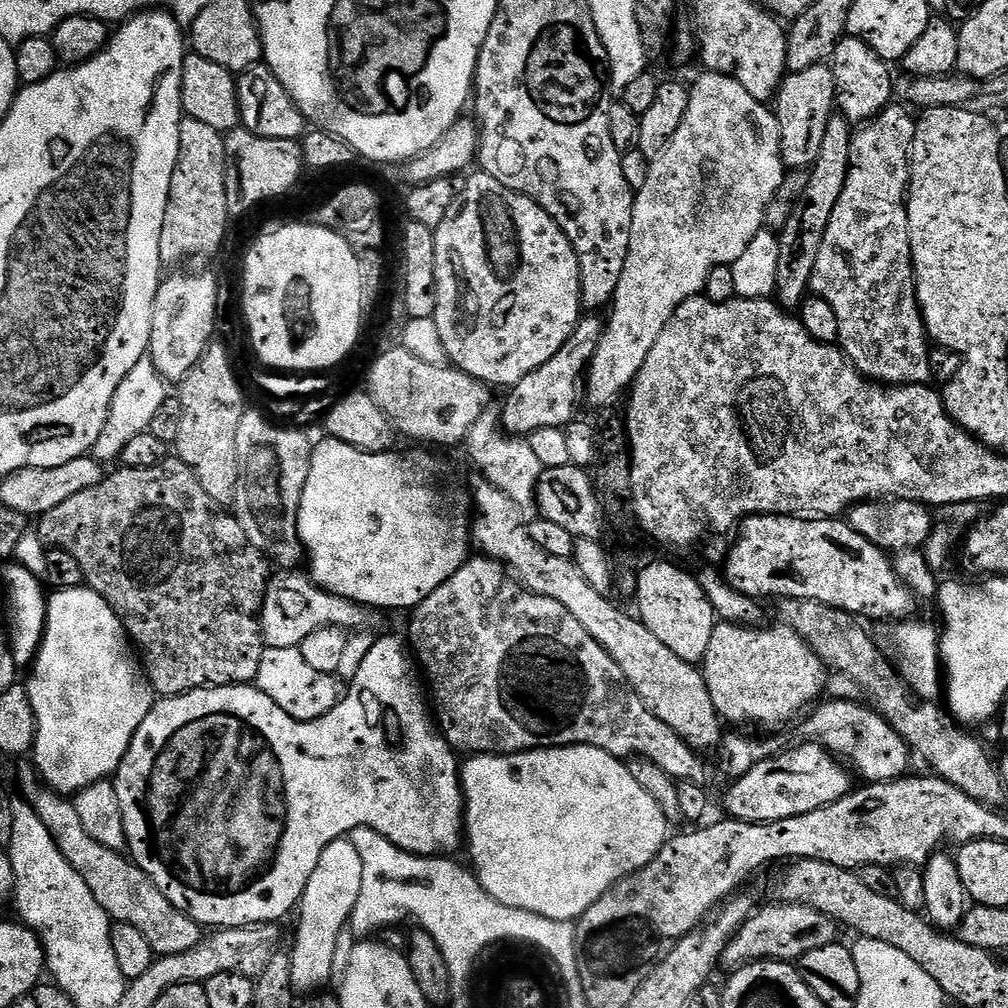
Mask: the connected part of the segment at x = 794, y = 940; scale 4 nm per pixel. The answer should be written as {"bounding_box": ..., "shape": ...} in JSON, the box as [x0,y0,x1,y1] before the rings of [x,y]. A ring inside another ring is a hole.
{"bounding_box":[722,902,837,970],"shape":[[[772,902],[769,908],[761,912],[759,909],[736,931],[736,937],[724,951],[722,964],[728,970],[735,970],[759,960],[799,962],[806,954],[810,954],[810,950],[822,950],[822,946],[837,943],[836,928],[837,921],[810,906]]]}

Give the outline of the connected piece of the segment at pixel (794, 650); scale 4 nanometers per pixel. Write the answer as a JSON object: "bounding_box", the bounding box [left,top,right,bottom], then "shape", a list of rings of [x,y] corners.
{"bounding_box":[702,622,830,728],"shape":[[[720,622],[717,623],[716,629],[714,630],[714,638],[710,638],[710,650],[706,650],[706,654],[702,661],[704,681],[710,690],[710,698],[714,702],[717,714],[727,721],[729,725],[731,725],[730,723],[757,724],[760,728],[780,728],[783,724],[790,723],[799,712],[805,711],[804,713],[807,713],[809,709],[821,699],[819,696],[823,694],[824,687],[828,684],[828,676],[830,677],[830,669],[828,665],[818,658],[816,651],[812,649],[812,647],[809,646],[794,629],[788,627],[788,625],[783,622],[776,622],[776,625],[774,625],[773,628],[768,627],[769,626],[745,626],[743,624]]]}

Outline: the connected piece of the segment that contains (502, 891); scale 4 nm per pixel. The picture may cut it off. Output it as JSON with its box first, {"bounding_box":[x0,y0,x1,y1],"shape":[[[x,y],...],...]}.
{"bounding_box":[460,744,670,921],"shape":[[[575,744],[569,748],[535,748],[532,752],[515,752],[509,756],[495,754],[472,754],[463,761],[460,769],[460,787],[464,789],[464,830],[466,833],[466,848],[472,859],[471,867],[479,878],[480,884],[502,906],[517,907],[518,910],[532,911],[543,918],[579,921],[581,914],[602,894],[606,894],[620,880],[633,876],[638,870],[646,867],[662,850],[665,840],[669,839],[670,821],[664,817],[658,802],[634,782],[627,763],[621,757],[606,754],[606,750],[598,750],[594,746]]]}

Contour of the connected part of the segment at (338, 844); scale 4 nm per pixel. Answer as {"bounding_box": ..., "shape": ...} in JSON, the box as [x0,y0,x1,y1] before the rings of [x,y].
{"bounding_box":[290,838,361,994],"shape":[[[341,838],[330,842],[326,850],[322,850],[322,858],[318,858],[318,866],[314,866],[314,874],[310,874],[310,882],[306,882],[306,890],[298,905],[300,921],[296,924],[296,941],[290,947],[293,992],[316,994],[323,989],[320,988],[323,984],[329,983],[338,934],[349,925],[361,886],[360,859],[351,839]]]}

